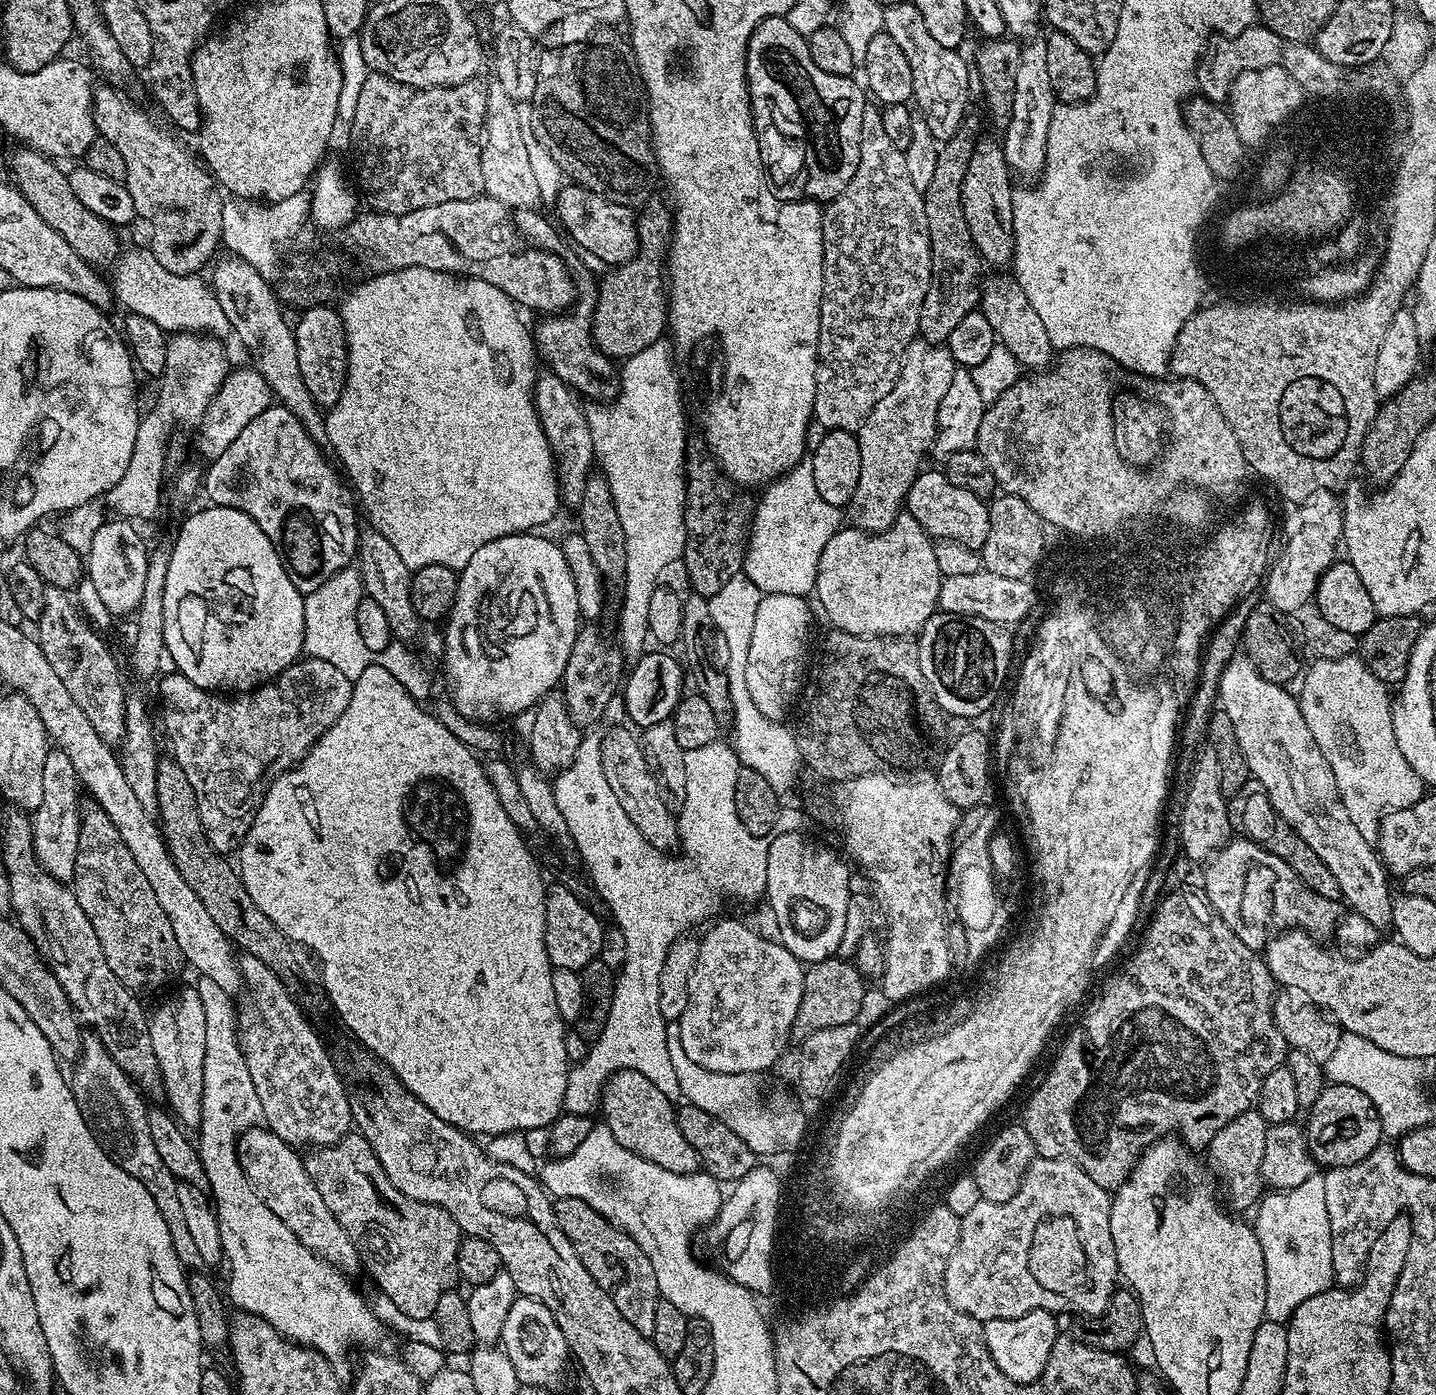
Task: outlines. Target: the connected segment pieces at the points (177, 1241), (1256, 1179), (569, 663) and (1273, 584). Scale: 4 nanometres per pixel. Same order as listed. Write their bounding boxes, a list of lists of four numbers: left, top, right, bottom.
[[70,1034,201,1269],[1206,1110,1268,1213],[562,622,626,730],[1262,488,1344,613]]

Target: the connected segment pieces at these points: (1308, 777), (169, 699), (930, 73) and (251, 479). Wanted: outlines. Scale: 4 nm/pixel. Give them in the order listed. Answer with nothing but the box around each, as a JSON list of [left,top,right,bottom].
[[1218,655,1394,930],[160,658,353,854],[884,3,970,142],[202,406,358,594]]

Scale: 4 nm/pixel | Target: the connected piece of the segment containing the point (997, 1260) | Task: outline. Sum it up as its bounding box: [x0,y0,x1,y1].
[944,1158,1120,1322]

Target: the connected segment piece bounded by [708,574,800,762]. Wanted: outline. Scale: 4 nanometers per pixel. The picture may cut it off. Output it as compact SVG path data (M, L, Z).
M739 574L730 578L708 600L708 613L712 615L712 627L724 639L728 647L728 698L730 701L730 717L732 716L732 737L730 743L734 749L734 756L740 762L760 762L766 756L792 756L796 760L798 742L796 733L787 723L766 718L758 706L750 698L750 690L746 688L746 658L750 650L750 634L754 630L754 614L758 610L758 602L762 593L749 582L748 577Z

